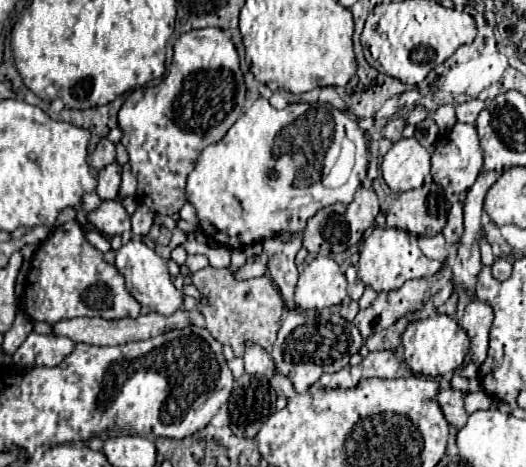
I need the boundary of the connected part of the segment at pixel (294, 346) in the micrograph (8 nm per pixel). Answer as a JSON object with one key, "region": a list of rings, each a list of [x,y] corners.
{"region":[[[289,309],[281,317],[281,327],[277,341],[273,343],[271,359],[281,375],[291,379],[295,391],[303,393],[311,383],[317,383],[323,373],[337,373],[349,365],[349,357],[363,347],[363,337],[359,329],[343,319],[337,309],[323,309],[319,313],[299,313]]]}

